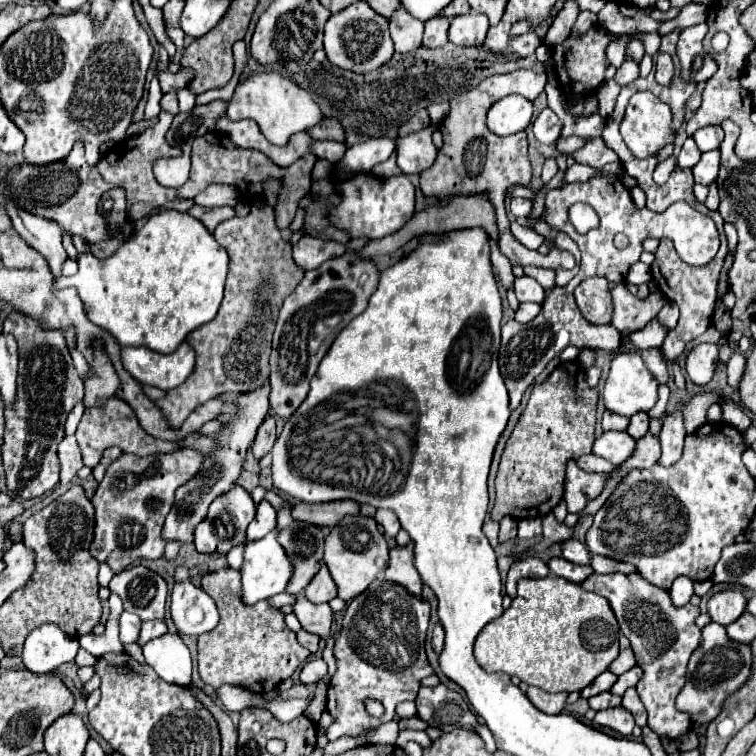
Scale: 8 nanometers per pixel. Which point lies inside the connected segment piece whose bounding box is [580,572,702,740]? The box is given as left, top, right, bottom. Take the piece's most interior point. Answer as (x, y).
(662, 637)

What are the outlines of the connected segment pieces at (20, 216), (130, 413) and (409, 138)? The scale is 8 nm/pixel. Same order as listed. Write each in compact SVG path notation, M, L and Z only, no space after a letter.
M10 196L4 198L4 208L12 220L14 230L48 260L50 272L60 276L62 262L68 258L62 248L62 228L58 228L58 224L52 220L16 208L16 202Z
M112 398L104 406L98 406L98 408L88 408L78 424L76 438L78 438L78 446L82 450L82 462L88 468L94 468L98 464L102 450L108 446L120 446L122 452L130 452L136 456L162 454L162 452L172 452L178 448L176 442L162 442L162 440L156 440L150 434L146 434L142 430L142 426L138 424L134 410L120 398Z
M434 126L420 130L416 134L406 134L396 138L396 156L400 170L408 174L420 174L422 170L430 168L436 160L436 148L432 144Z

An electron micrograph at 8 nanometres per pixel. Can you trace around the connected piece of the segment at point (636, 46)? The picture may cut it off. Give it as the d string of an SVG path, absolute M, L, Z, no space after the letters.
M638 39L630 41L625 52L625 57L632 57L639 63L644 55L645 50L642 41Z

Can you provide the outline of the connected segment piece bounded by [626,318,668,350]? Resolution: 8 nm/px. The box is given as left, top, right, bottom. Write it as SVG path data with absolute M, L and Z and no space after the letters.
M654 318L654 320L650 320L644 328L632 332L632 334L628 334L626 340L628 340L634 348L638 348L638 350L658 348L658 346L662 344L662 340L666 338L666 332L668 332L668 330L662 328L662 326L656 322L656 318Z

